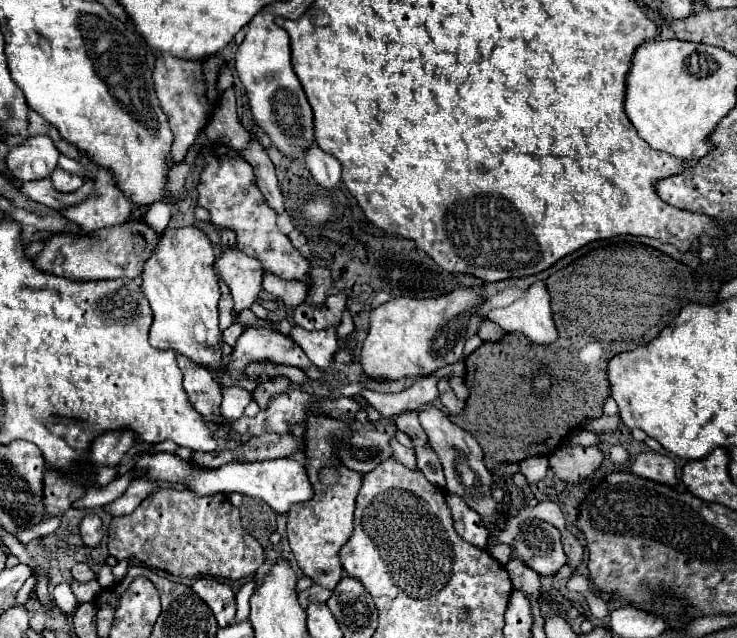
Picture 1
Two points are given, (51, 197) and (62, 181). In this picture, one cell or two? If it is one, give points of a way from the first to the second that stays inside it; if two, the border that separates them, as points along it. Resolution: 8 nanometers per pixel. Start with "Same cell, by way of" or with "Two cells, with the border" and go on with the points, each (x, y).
Two cells, with the border (50, 177), (54, 188), (59, 192), (75, 192), (80, 186), (83, 186), (84, 180)

